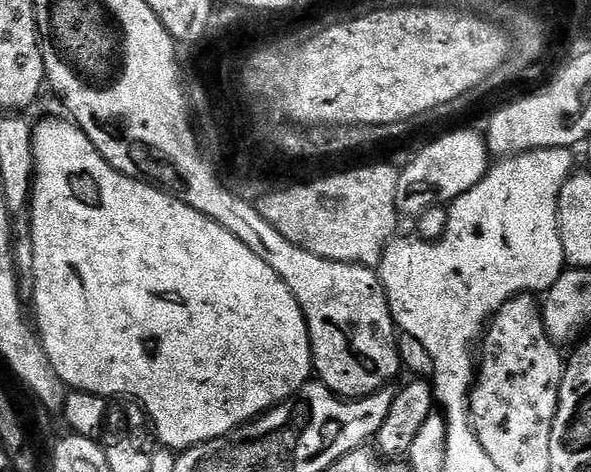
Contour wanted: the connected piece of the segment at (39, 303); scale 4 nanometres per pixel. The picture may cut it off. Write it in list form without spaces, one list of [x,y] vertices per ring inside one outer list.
[[[50,117],[33,126],[34,182],[28,202],[34,272],[32,321],[38,338],[42,340],[44,355],[48,355],[48,363],[59,379],[79,393],[95,393],[107,399],[133,399],[146,410],[155,438],[173,451],[191,449],[221,437],[229,437],[241,425],[261,417],[302,390],[314,373],[310,336],[292,291],[288,291],[276,271],[272,271],[272,267],[268,267],[260,255],[248,251],[240,239],[233,237],[200,211],[176,200],[149,181],[137,181],[113,169],[96,151],[88,135],[84,135],[84,131],[73,120],[65,120],[57,121]]]

